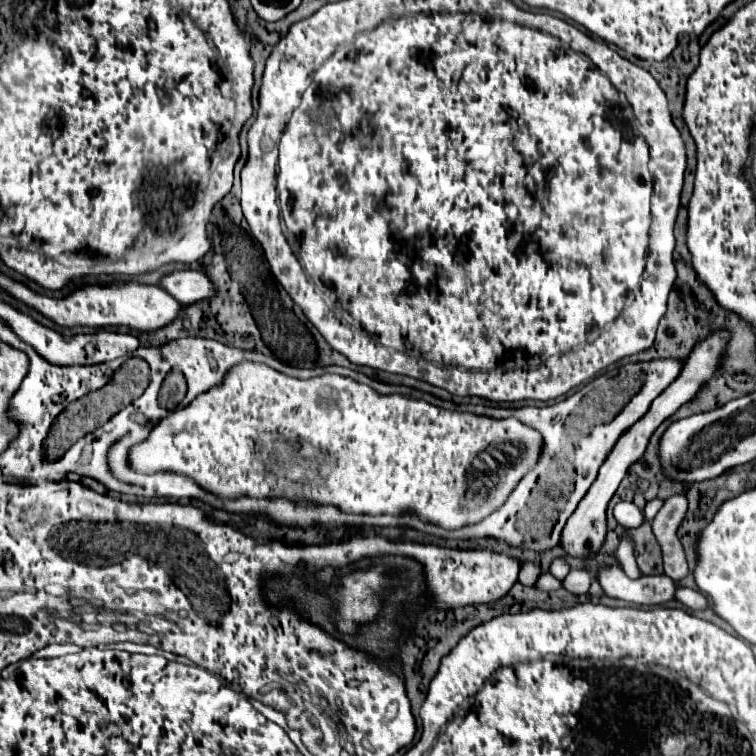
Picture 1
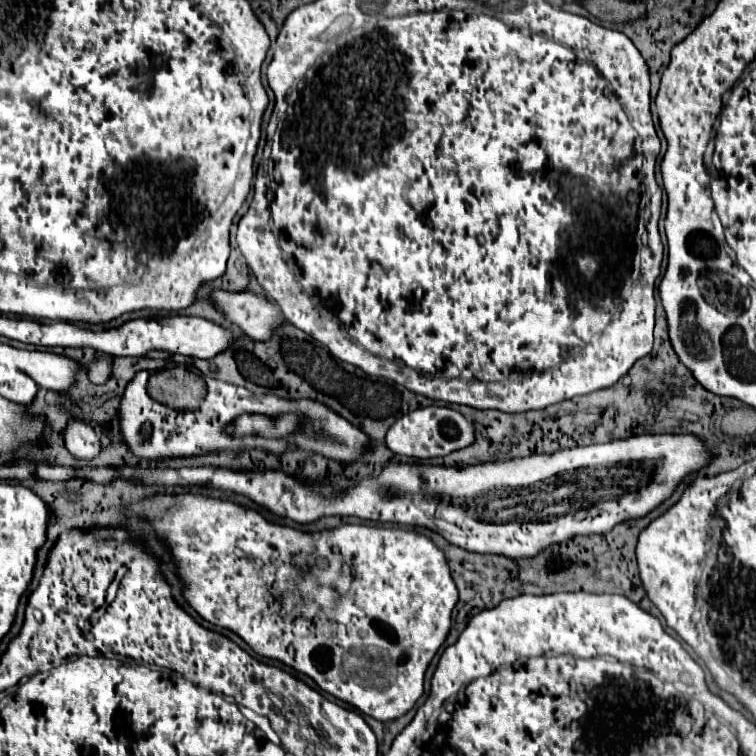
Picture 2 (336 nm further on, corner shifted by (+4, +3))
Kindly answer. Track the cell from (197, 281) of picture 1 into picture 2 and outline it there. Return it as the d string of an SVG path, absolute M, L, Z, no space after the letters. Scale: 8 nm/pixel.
M214 291L214 303L230 323L238 325L254 341L270 341L272 333L286 321L276 303L252 291Z

